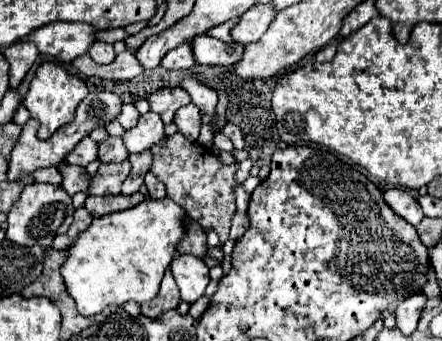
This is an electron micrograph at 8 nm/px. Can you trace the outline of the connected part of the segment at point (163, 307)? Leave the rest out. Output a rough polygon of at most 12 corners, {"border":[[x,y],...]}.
{"border":[[168,269],[160,293],[142,303],[142,315],[160,317],[180,303],[178,285]]}

